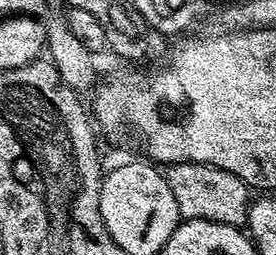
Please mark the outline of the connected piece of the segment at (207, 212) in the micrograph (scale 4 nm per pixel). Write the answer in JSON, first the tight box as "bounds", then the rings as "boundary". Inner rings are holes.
{"bounds":[164,163,252,228],"boundary":[[[171,163],[165,168],[164,174],[168,189],[172,189],[172,197],[176,197],[178,213],[183,220],[216,221],[220,225],[236,228],[241,228],[249,220],[252,188],[240,181],[236,173],[228,173],[212,165]]]}

